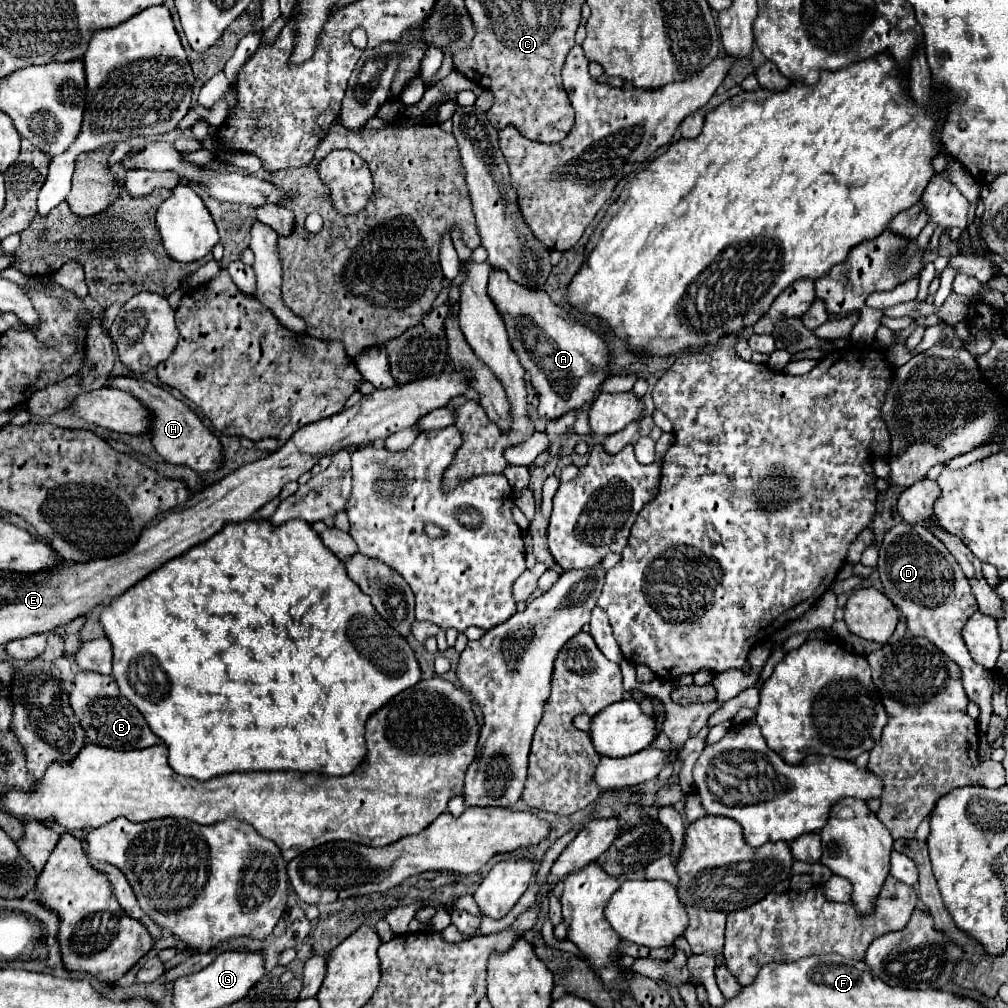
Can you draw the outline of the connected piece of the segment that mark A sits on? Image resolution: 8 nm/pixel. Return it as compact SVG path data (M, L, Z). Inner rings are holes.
M491 268L487 292L505 322L521 366L529 370L531 384L539 392L539 416L553 420L591 402L597 386L607 376L609 350L605 342L589 328L575 322L547 296L547 292L525 288L509 280L509 276L497 268Z

